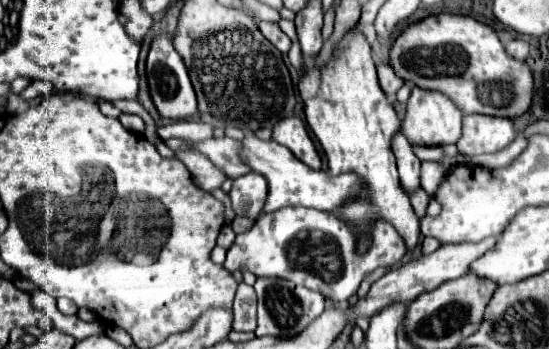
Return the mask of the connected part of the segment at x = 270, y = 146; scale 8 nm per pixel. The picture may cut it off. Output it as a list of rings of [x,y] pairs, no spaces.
[[[254,135],[246,137],[242,145],[244,145],[242,159],[252,167],[252,171],[258,171],[268,179],[270,191],[268,191],[268,199],[264,205],[264,213],[278,211],[280,207],[288,207],[288,205],[314,207],[320,211],[336,211],[348,201],[368,199],[368,185],[356,173],[344,173],[344,175],[332,177],[328,171],[310,169],[300,159],[296,159],[292,151],[288,151],[286,147],[278,145],[276,141],[260,141]]]

